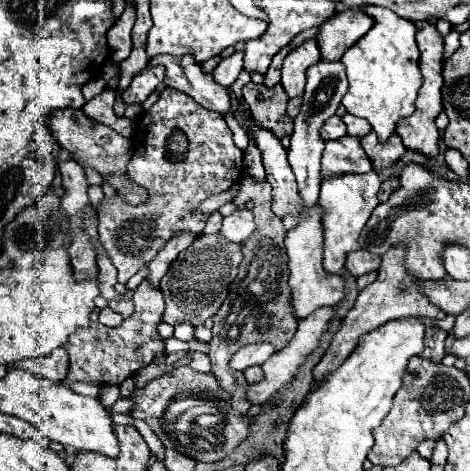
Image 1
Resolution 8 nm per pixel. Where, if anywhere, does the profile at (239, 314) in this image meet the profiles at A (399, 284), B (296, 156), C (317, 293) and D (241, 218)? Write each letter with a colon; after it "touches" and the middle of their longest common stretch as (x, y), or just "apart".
A: apart
B: touches (283, 225)
C: touches (287, 279)
D: touches (254, 226)

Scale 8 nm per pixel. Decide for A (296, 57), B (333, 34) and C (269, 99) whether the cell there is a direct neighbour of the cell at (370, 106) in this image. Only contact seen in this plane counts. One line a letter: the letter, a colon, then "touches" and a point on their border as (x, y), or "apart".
A: apart
B: touches (363, 34)
C: apart

